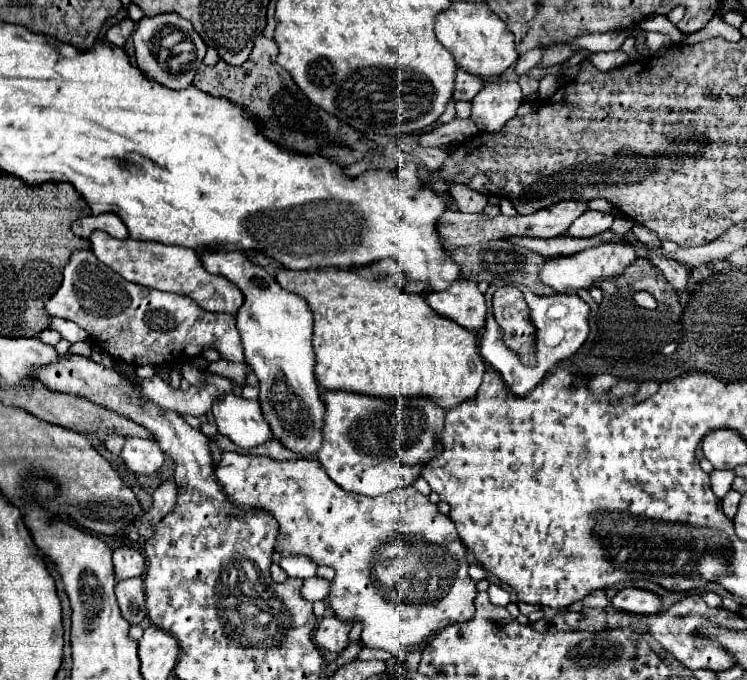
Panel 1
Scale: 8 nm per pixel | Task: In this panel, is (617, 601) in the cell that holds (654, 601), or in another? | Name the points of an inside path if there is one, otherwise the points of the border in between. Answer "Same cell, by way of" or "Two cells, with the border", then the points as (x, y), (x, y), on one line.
Same cell, by way of (648, 605), (630, 605)

